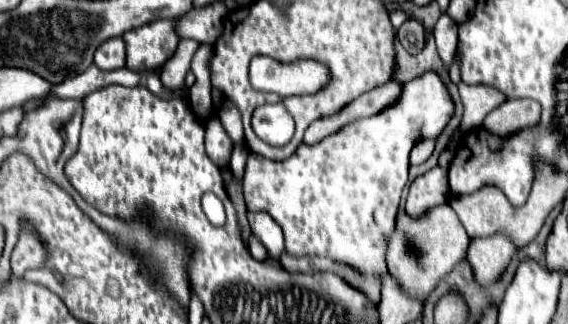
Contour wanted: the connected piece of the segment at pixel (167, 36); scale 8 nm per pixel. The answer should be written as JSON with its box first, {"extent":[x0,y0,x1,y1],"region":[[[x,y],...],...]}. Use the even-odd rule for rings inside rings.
{"extent":[124,19,178,71],"region":[[[160,19],[144,27],[124,33],[124,43],[128,49],[128,69],[132,71],[156,71],[160,69],[178,47],[176,19]]]}

